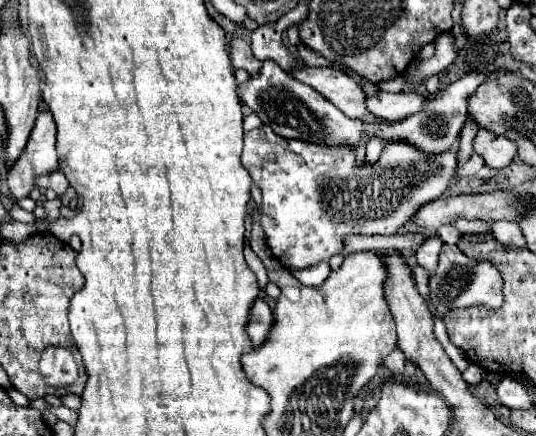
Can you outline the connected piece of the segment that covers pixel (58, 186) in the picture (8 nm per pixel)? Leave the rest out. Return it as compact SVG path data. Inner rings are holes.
M61 169L45 175L45 177L37 177L37 187L43 187L43 189L53 189L57 193L57 197L65 195L69 183L65 181L65 175L61 173Z

